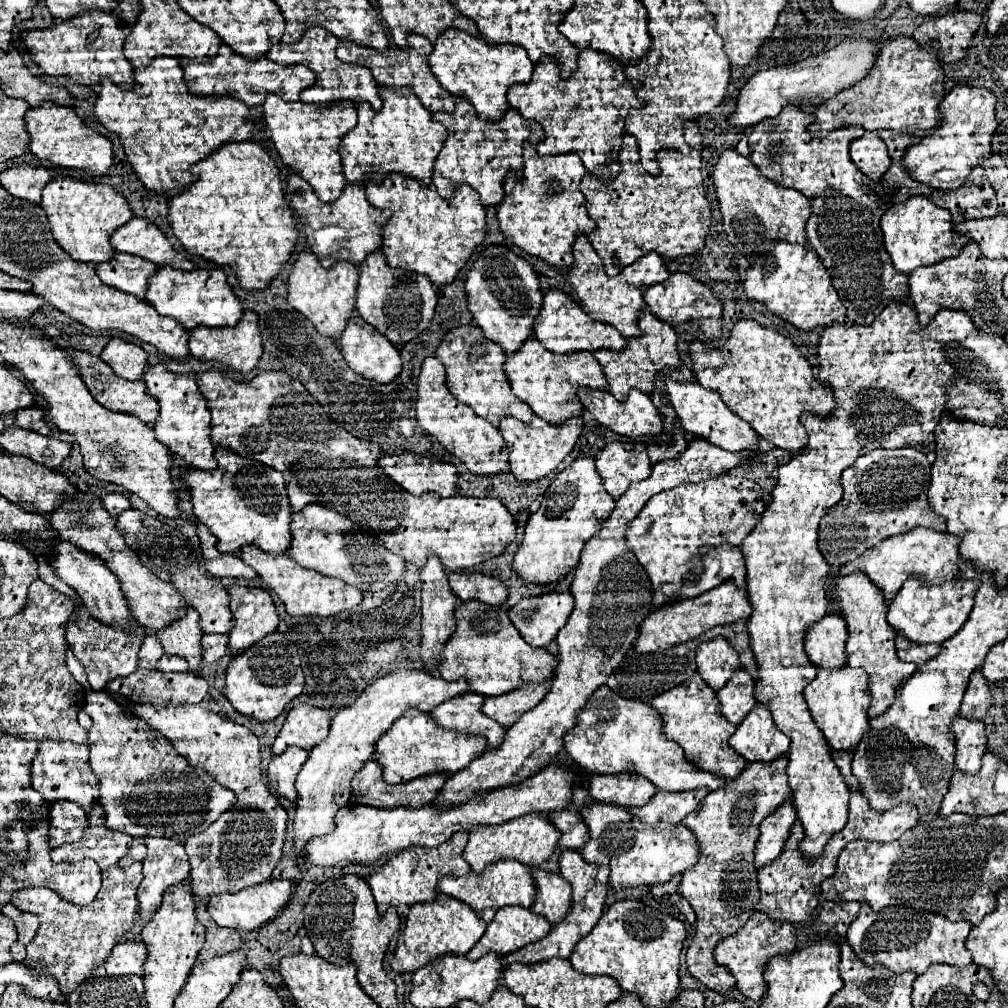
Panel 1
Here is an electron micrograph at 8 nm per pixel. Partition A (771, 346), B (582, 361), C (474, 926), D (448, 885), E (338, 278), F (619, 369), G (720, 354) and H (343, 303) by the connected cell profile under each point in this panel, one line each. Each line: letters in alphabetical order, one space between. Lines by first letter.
A G
B
C
D
E H
F

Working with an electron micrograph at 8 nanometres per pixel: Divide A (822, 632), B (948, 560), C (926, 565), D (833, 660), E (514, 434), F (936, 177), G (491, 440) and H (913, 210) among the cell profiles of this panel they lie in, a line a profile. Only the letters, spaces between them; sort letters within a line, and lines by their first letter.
A D
B C
E
F
G
H

